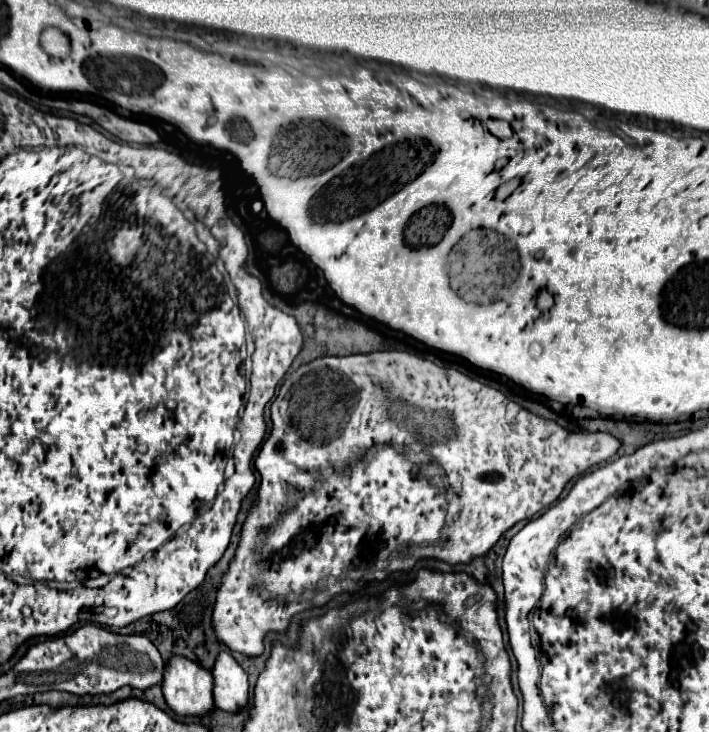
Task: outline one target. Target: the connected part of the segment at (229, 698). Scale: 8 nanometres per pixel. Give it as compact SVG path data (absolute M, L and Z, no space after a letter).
M220 651L212 669L214 703L224 711L238 711L248 701L248 675L230 651Z

